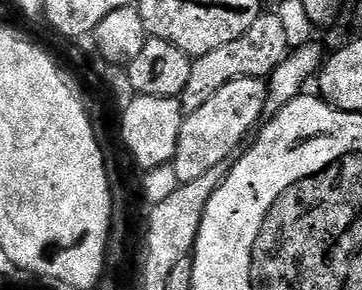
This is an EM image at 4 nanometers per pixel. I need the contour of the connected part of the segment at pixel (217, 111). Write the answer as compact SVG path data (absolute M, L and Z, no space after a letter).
M237 78L233 82L225 82L225 86L221 86L221 90L217 90L209 102L205 102L205 106L197 106L197 110L184 115L173 159L176 181L188 184L213 170L213 166L228 163L244 147L243 139L256 131L266 112L266 79Z

